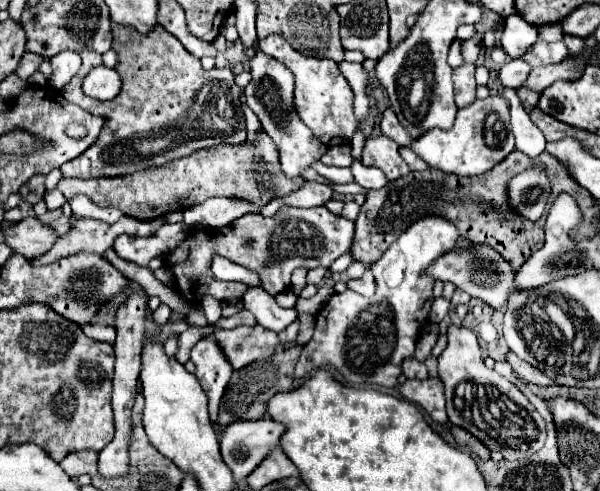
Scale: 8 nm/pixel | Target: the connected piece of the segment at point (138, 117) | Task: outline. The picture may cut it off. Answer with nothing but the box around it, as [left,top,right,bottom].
[61,22,247,178]

